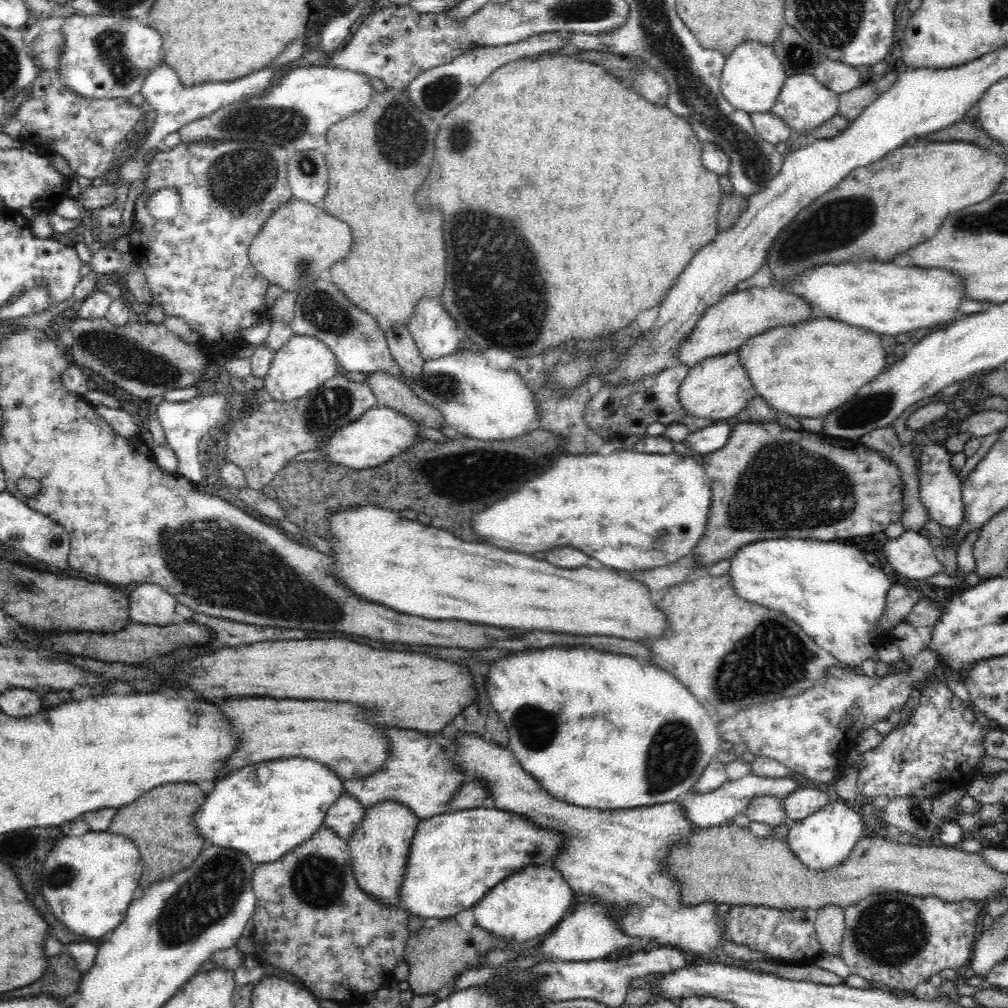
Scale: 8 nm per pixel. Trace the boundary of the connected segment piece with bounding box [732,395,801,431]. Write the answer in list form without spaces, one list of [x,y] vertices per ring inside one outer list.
[[[760,395],[751,398],[732,420],[738,423],[780,423],[780,425],[784,425],[795,431],[800,430],[801,426],[798,418],[791,417],[788,413],[783,413],[772,408]]]

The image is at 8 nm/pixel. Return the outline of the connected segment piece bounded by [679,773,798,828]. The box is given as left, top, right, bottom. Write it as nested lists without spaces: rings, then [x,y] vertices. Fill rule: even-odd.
[[[752,773],[735,781],[727,780],[722,786],[719,786],[712,792],[694,793],[690,789],[679,801],[682,804],[682,809],[684,809],[685,817],[692,825],[708,828],[732,822],[736,815],[745,814],[746,806],[752,802],[756,795],[772,795],[780,800],[784,800],[792,791],[797,789],[797,786],[798,781],[796,777],[768,778]]]

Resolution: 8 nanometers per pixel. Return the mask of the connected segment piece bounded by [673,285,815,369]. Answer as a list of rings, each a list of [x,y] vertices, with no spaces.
[[[773,285],[734,290],[705,310],[692,333],[677,348],[673,362],[691,369],[705,358],[737,351],[743,342],[757,334],[780,326],[796,326],[800,322],[808,322],[808,319],[815,319],[812,317],[811,307],[803,298]]]

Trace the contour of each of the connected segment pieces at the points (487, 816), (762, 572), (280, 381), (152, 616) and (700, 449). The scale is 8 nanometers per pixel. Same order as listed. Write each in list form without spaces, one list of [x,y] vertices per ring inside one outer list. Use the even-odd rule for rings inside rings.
[[[491,805],[422,819],[411,840],[399,900],[414,916],[448,919],[456,914],[456,904],[460,908],[472,908],[494,884],[498,884],[506,876],[530,865],[551,864],[562,843],[561,834],[557,830],[536,830],[528,818],[510,811],[494,809]]]
[[[798,538],[767,539],[762,542],[754,542],[750,545],[742,546],[742,550],[738,550],[729,560],[730,571],[728,575],[730,575],[729,577],[732,581],[732,587],[734,587],[734,593],[738,595],[738,598],[742,599],[742,601],[754,603],[766,607],[769,610],[784,614],[786,618],[790,618],[792,622],[796,622],[810,638],[813,638],[813,641],[817,643],[820,648],[827,650],[831,656],[840,661],[840,663],[848,665],[848,667],[851,668],[861,666],[864,660],[874,658],[877,654],[878,647],[882,645],[882,643],[885,641],[892,642],[891,633],[887,635],[886,639],[882,639],[880,638],[882,633],[876,632],[876,634],[873,634],[873,630],[883,610],[886,609],[886,594],[888,594],[888,590],[893,587],[894,582],[891,580],[891,577],[886,576],[880,569],[869,564],[868,560],[866,560],[856,548],[852,548],[852,546],[848,546],[848,544],[840,544],[840,542],[818,542],[818,540],[804,540]]]
[[[294,333],[287,343],[275,352],[263,384],[276,401],[293,401],[321,387],[341,372],[334,353],[316,337]]]
[[[135,584],[130,592],[125,593],[129,598],[129,617],[135,623],[166,626],[172,623],[177,600],[160,586],[154,584]]]
[[[714,422],[699,431],[690,433],[684,441],[690,450],[705,456],[722,448],[726,444],[731,430],[732,428],[727,423]]]

